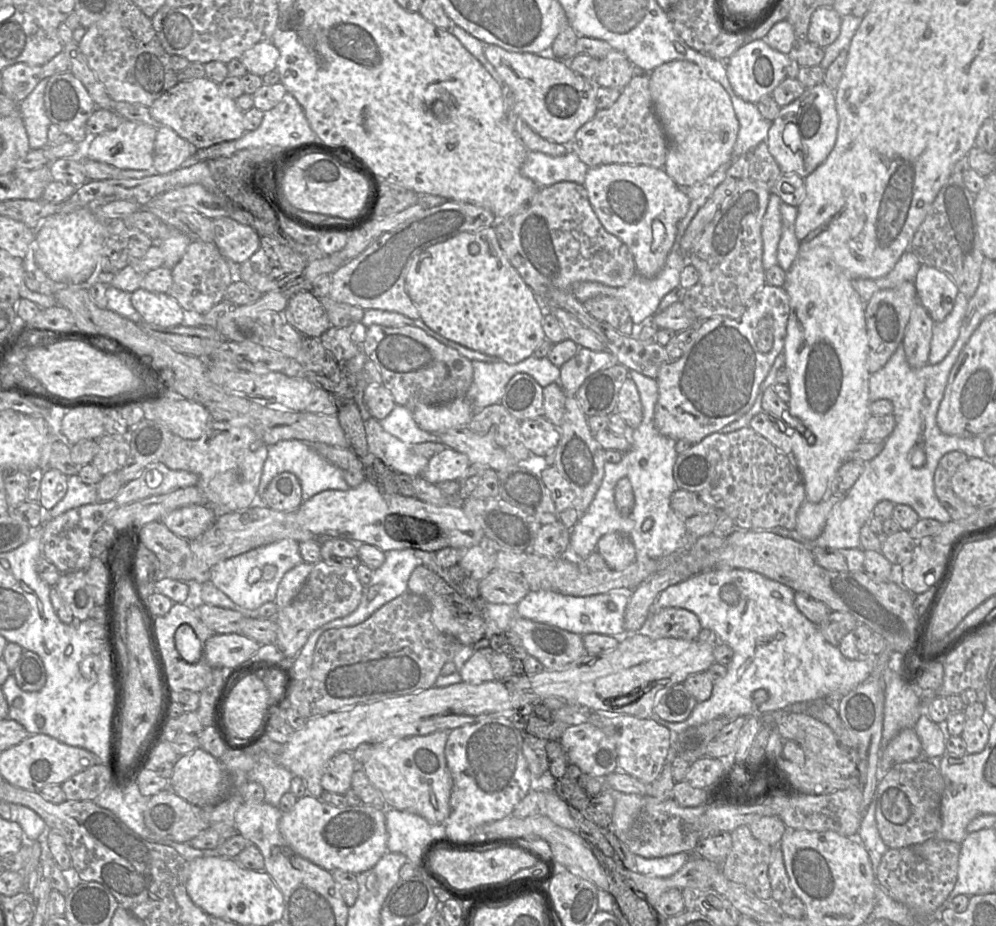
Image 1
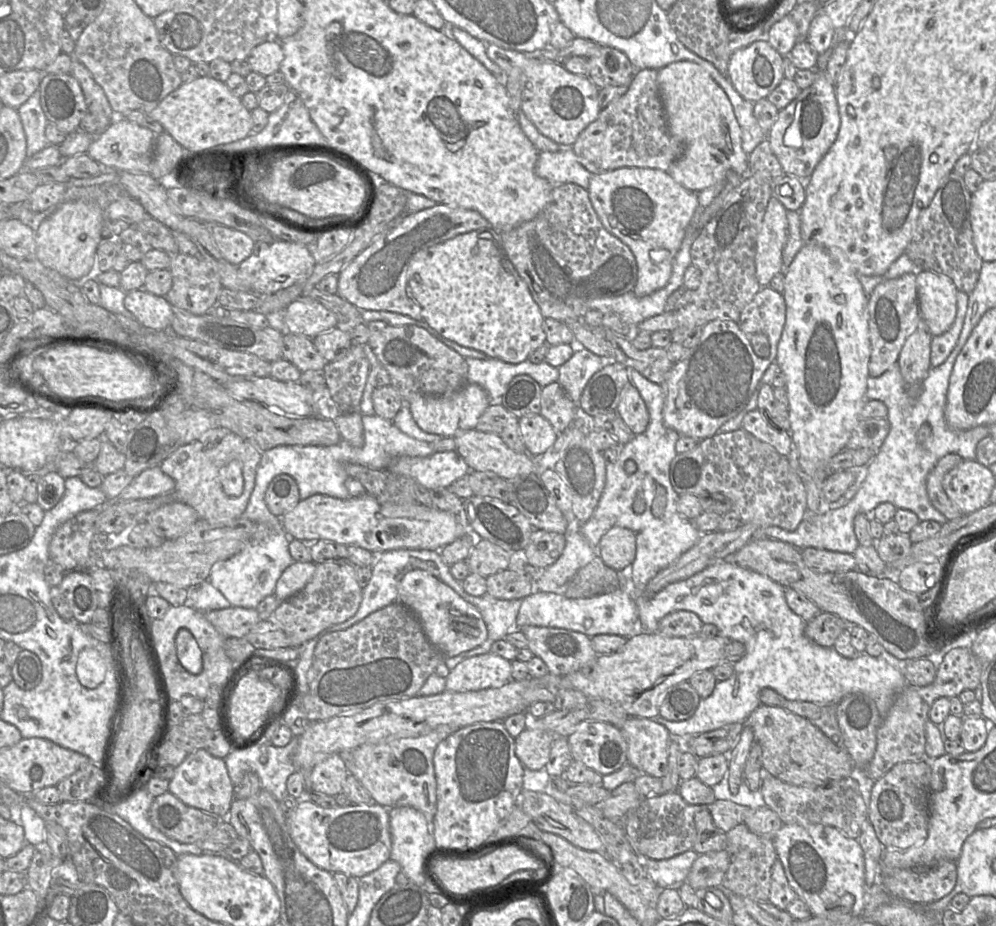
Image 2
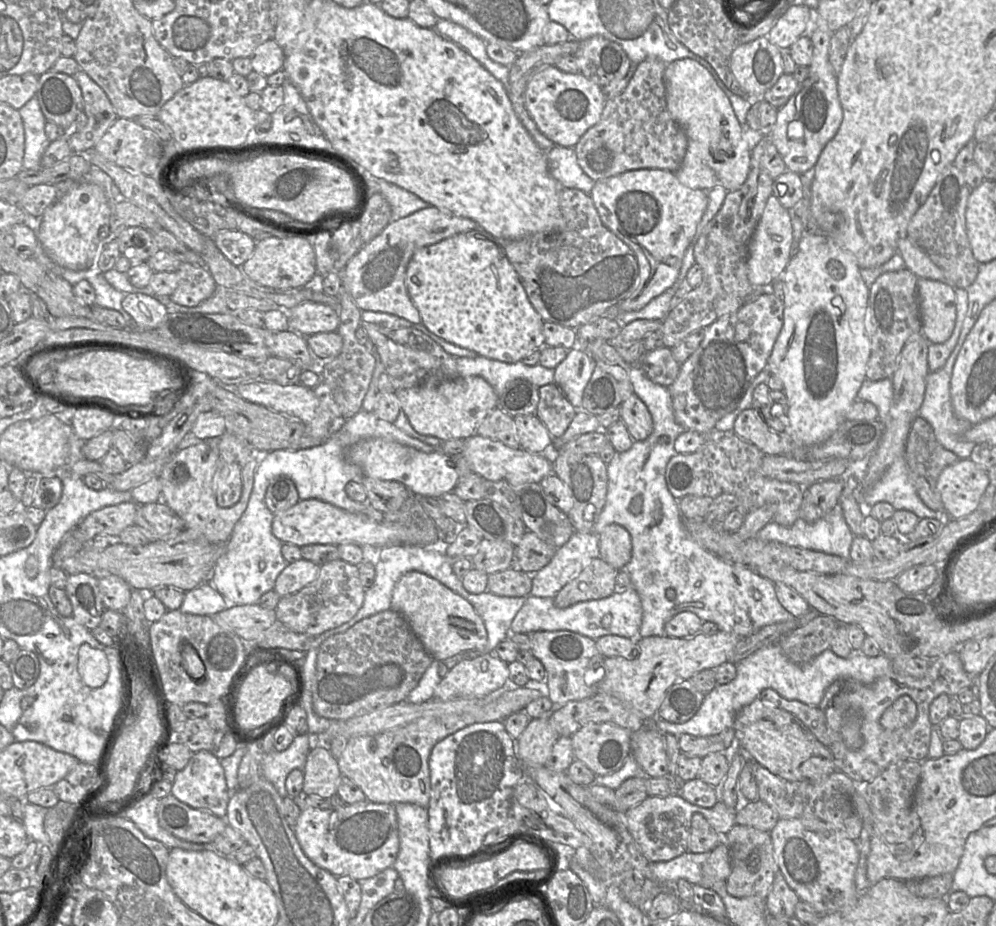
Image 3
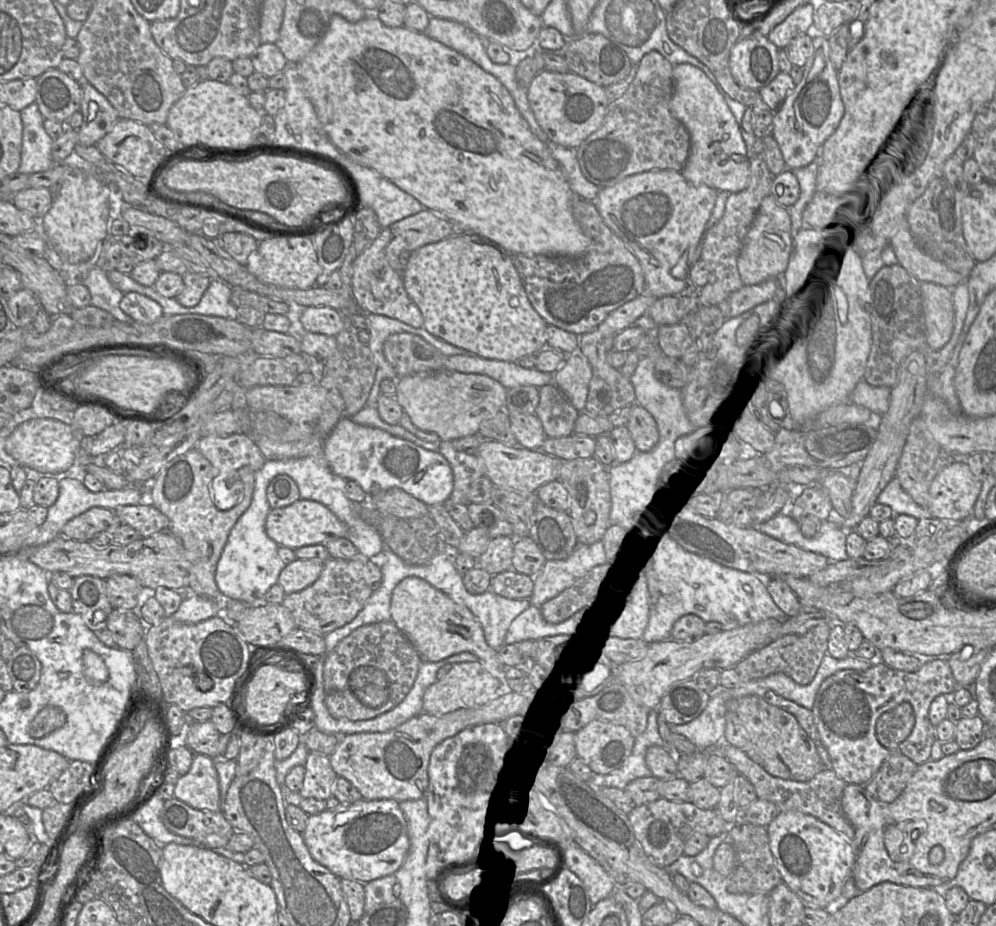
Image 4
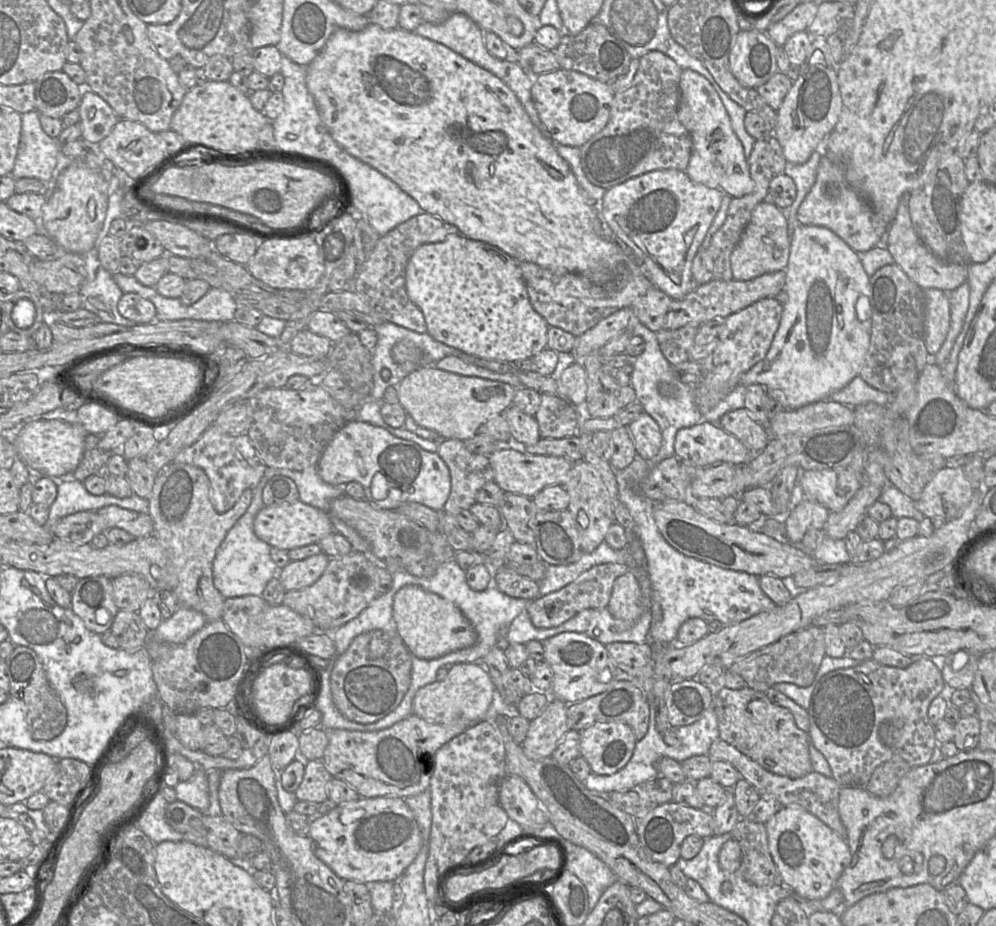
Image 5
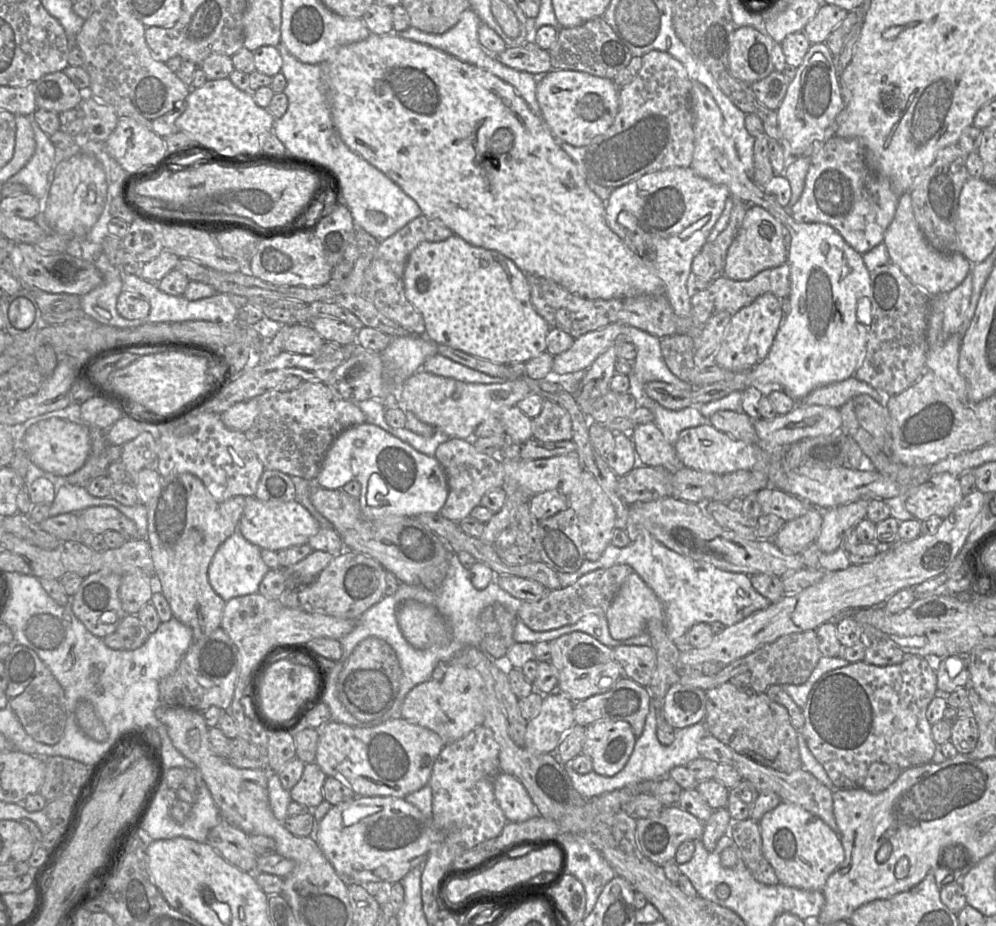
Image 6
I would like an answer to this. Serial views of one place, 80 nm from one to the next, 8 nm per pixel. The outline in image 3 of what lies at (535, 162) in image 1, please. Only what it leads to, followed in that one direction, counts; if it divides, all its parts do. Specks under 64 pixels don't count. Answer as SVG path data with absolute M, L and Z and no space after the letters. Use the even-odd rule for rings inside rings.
M555 145L547 150L546 157L549 172L561 187L591 193L595 181L579 166L574 148Z

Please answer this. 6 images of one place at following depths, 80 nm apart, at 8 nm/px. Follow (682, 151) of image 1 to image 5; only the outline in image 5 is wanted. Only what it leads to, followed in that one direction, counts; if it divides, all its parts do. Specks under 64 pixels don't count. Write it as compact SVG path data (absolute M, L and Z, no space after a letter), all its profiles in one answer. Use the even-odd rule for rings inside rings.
M683 69L679 86L678 118L692 138L692 153L685 170L689 178L734 198L751 193L755 183L743 145L733 131L729 114L712 84L698 72Z

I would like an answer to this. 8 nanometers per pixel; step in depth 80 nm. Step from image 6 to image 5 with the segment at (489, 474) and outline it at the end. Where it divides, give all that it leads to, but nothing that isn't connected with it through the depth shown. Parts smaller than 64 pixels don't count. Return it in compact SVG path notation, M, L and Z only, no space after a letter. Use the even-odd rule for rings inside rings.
M458 439L444 440L437 453L446 463L451 477L451 490L443 510L455 516L460 510L469 509L476 502L477 491L485 483L493 481L493 469L488 456L470 452L464 442Z

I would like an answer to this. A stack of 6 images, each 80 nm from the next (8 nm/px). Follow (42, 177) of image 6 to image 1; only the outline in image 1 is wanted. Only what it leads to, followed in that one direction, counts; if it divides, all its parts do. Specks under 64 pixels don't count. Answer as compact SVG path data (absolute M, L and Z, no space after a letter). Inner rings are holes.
M42 79L18 107L27 132L30 149L43 149L49 144L48 129L52 123L44 106L44 93L48 79Z

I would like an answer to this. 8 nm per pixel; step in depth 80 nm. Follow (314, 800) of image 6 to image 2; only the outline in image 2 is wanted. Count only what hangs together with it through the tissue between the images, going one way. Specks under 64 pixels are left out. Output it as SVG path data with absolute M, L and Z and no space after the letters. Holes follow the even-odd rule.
M330 754L319 761L311 771L311 791L336 796L342 793L349 771L339 754Z

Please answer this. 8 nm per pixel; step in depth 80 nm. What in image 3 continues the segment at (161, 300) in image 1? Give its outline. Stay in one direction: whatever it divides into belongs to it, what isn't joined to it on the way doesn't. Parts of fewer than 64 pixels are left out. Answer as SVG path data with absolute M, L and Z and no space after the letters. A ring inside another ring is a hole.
M127 293L122 300L122 307L131 315L137 329L155 329L168 314L160 301L144 293Z

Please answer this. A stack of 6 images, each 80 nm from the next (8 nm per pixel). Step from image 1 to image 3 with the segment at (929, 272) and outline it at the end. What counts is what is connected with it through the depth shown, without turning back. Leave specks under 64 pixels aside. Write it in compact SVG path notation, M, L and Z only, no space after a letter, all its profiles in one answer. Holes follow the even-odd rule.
M918 278L917 290L922 334L929 343L944 343L956 321L955 287L948 282Z

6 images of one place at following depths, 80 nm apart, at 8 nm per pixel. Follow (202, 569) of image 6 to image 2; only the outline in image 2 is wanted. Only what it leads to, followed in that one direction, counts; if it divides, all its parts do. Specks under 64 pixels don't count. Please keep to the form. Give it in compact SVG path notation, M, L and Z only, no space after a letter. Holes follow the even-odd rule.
M217 426L208 430L198 440L181 445L160 464L160 468L175 481L173 492L176 501L192 507L199 519L207 520L209 523L221 523L237 520L244 513L254 489L261 456L262 452L247 439ZM232 460L238 460L242 465L244 487L238 497L227 496L221 484L221 470Z

